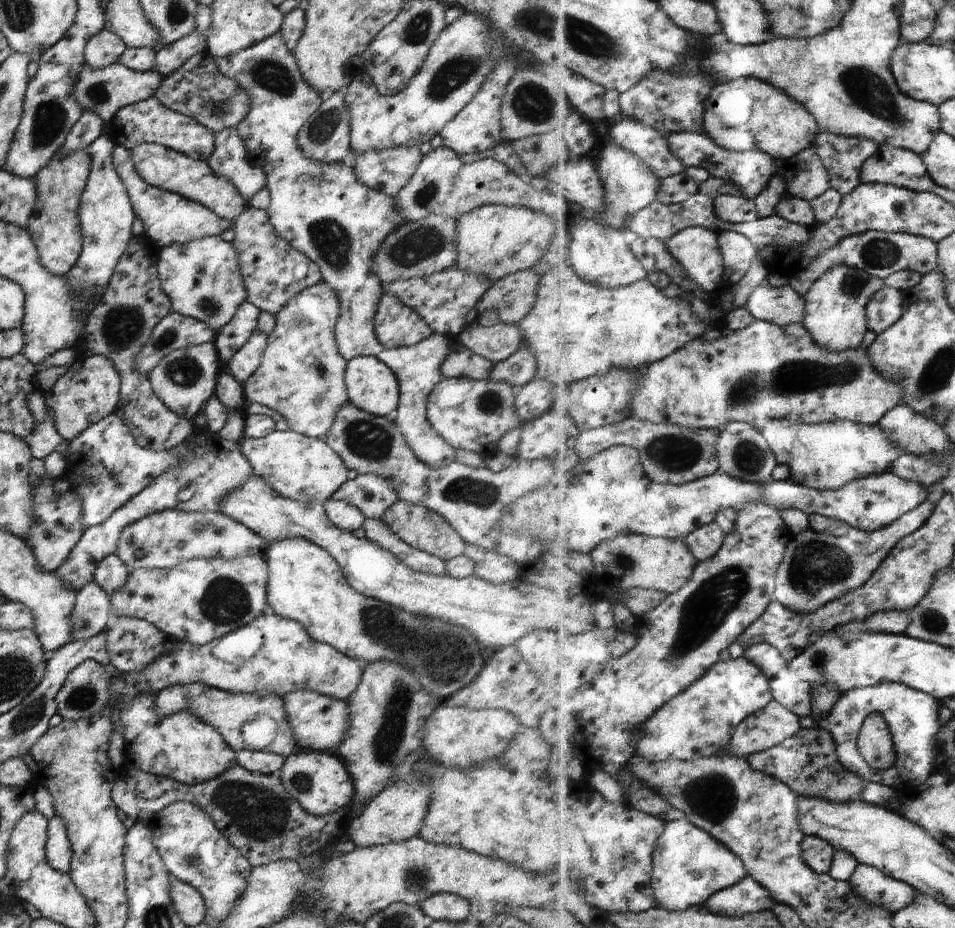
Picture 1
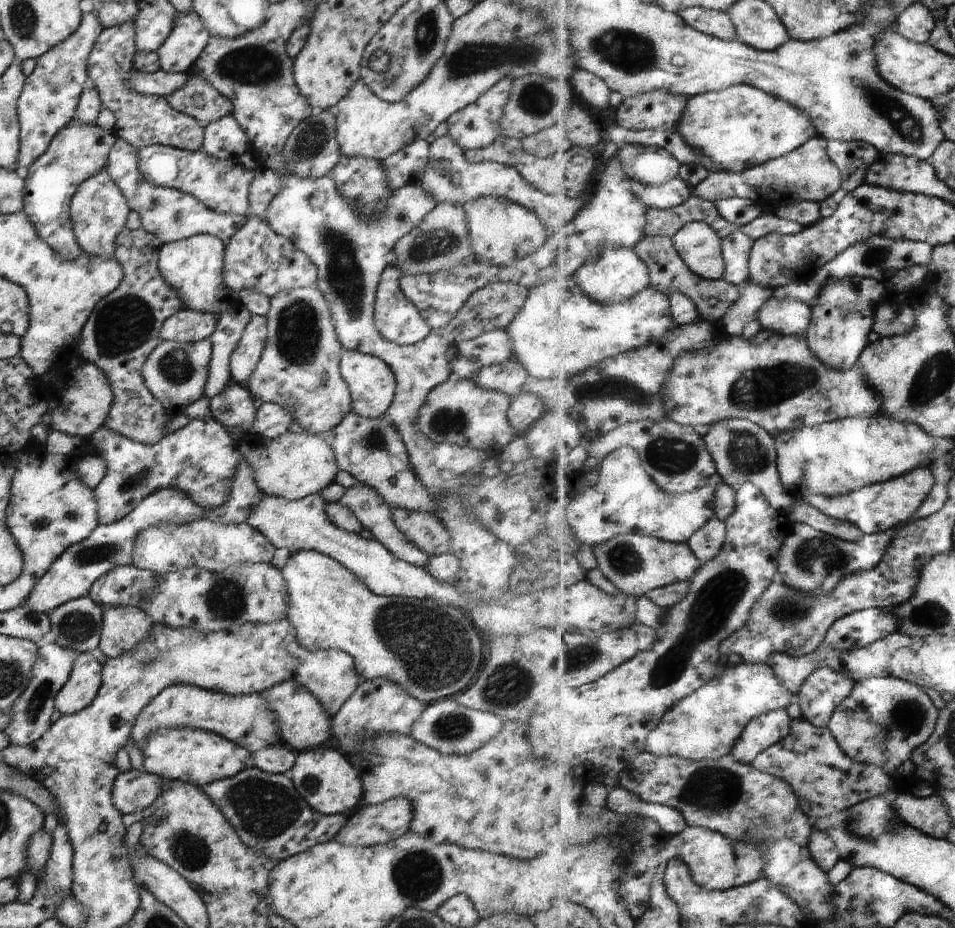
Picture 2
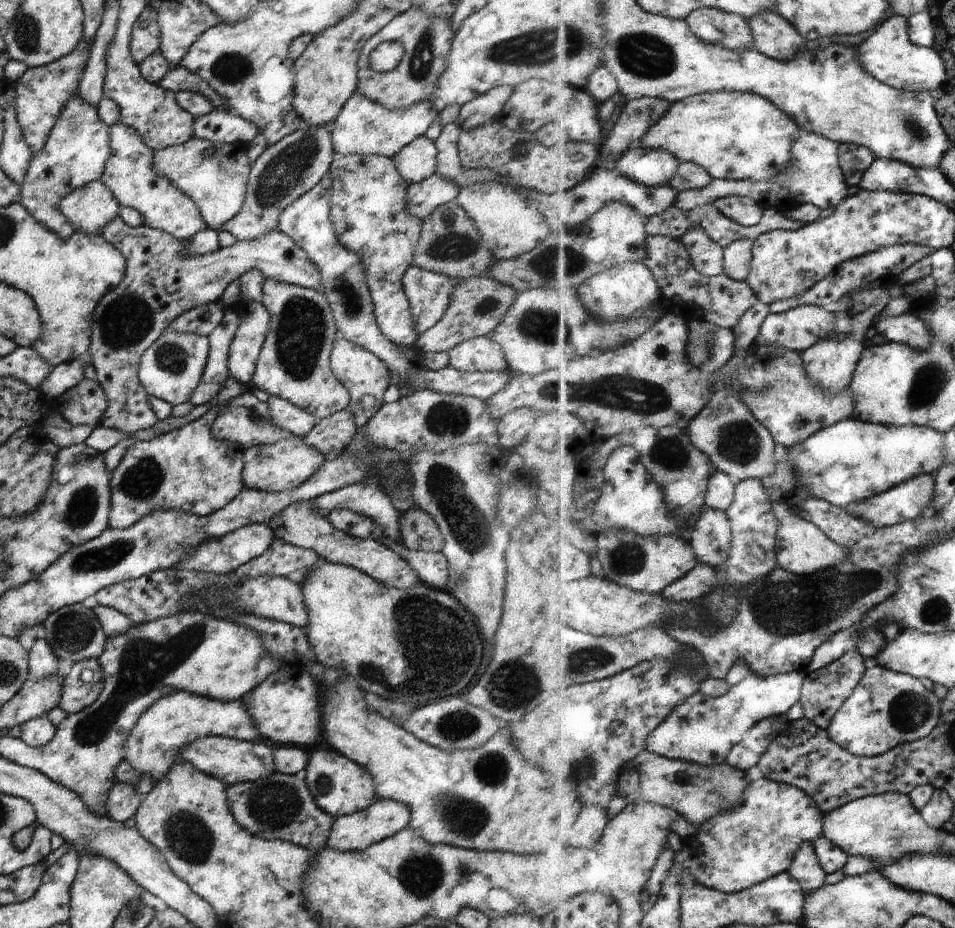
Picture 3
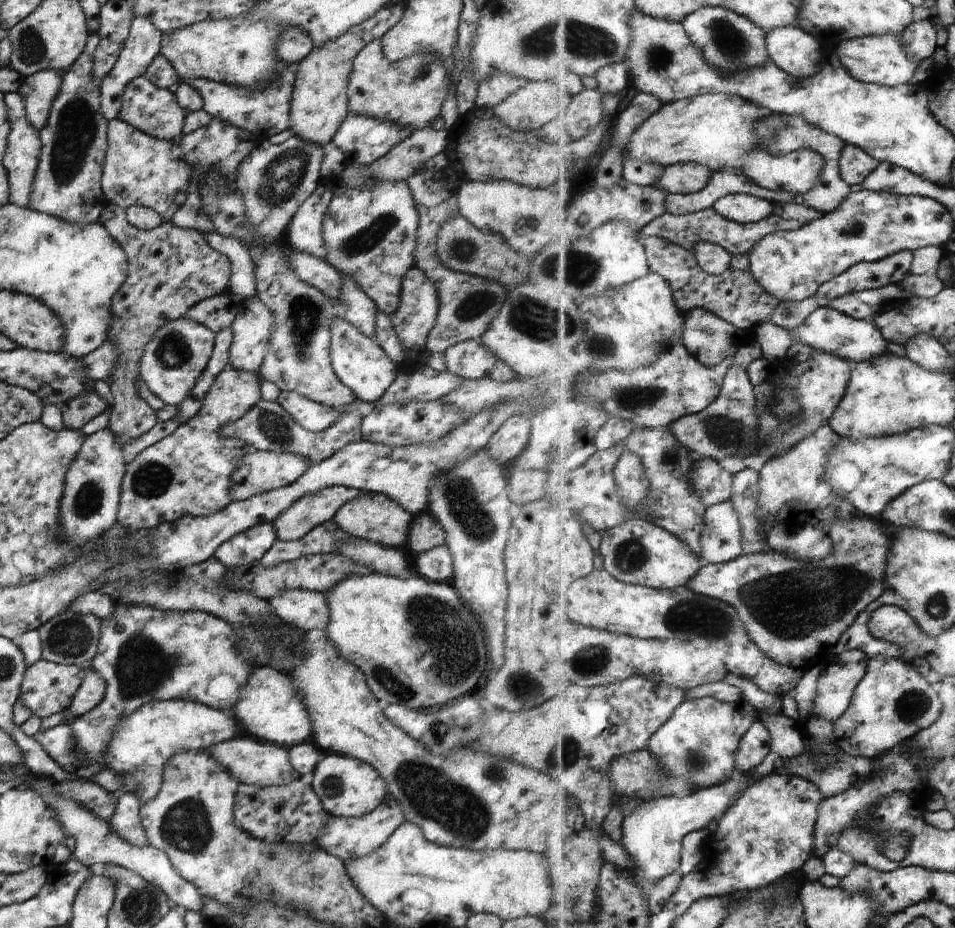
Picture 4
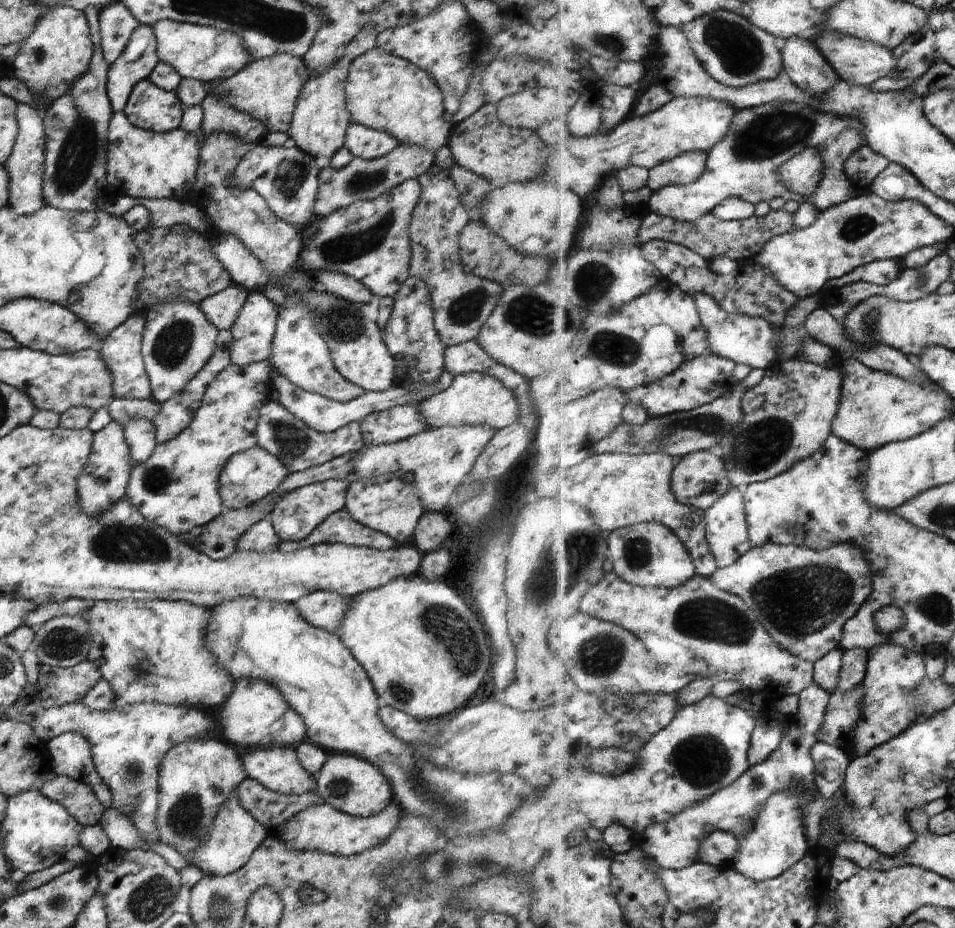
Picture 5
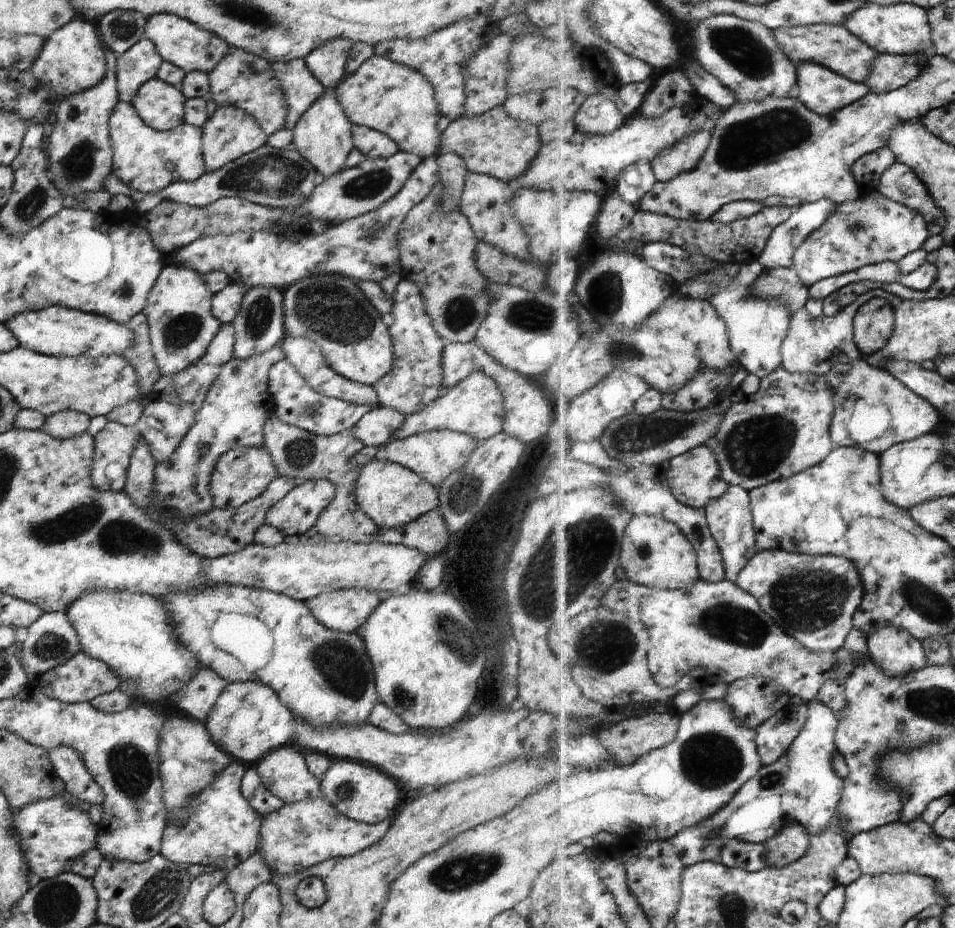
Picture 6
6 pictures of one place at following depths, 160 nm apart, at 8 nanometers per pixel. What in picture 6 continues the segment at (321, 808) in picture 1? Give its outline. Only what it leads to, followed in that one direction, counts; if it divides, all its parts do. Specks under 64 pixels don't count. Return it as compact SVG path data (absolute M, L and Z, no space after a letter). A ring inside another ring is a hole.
M335 759L319 780L320 794L343 816L364 824L377 824L395 813L400 786L383 772L353 760Z

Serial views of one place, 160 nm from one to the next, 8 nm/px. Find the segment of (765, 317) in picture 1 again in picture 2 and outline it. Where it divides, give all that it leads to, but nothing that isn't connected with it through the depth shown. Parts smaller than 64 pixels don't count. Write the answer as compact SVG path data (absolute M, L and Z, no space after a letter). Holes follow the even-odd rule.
M773 296L759 313L762 329L779 334L801 334L807 336L812 324L812 308L797 300L779 300Z

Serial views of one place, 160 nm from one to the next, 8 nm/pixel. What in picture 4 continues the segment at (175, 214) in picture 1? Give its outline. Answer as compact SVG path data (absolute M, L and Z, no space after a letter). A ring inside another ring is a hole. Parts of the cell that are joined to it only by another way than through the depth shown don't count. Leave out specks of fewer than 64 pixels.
M117 117L106 124L106 149L101 167L100 187L104 199L119 208L126 209L131 204L152 208L169 221L171 214L185 200L187 187L193 171L180 157L179 138L165 140L145 134Z

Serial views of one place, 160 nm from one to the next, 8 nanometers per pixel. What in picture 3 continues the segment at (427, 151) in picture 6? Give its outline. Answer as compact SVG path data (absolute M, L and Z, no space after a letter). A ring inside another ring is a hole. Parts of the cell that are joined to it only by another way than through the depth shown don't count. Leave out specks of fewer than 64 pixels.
M411 7L403 14L395 16L379 32L365 41L356 62L355 91L387 110L408 109L423 102L432 95L438 76L444 71L445 57L448 55L452 38L453 30L450 28L449 21L430 17L415 7ZM392 40L401 43L404 50L401 60L393 70L385 74L375 74L374 70L369 68L369 53L379 43Z

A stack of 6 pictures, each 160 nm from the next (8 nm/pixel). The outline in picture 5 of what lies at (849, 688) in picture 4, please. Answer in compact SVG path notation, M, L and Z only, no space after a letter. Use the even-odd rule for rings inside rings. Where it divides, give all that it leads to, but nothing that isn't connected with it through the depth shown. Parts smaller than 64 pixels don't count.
M863 648L843 651L843 666L841 666L836 693L849 692L849 688L857 688L862 685L869 658L869 652L863 650Z

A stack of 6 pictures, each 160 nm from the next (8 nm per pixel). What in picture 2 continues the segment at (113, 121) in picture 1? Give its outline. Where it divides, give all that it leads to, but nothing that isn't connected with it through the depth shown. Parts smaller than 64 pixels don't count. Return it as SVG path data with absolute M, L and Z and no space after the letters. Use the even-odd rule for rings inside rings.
M129 21L103 28L87 55L87 81L97 91L103 108L109 109L115 117L115 124L108 136L111 139L122 138L136 149L167 145L186 151L201 151L202 124L185 113L173 110L162 96L142 95L127 89L128 74L124 72L133 71L129 66L136 51L134 27Z

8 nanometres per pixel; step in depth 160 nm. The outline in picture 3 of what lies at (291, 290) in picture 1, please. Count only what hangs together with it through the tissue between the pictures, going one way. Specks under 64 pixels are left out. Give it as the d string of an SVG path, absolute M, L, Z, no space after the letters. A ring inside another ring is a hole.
M117 214L110 218L100 230L100 235L124 258L125 270L121 282L111 292L105 293L97 302L92 312L90 326L90 345L87 356L95 370L95 378L107 397L107 406L101 415L103 427L118 430L125 434L133 434L143 428L151 428L158 418L147 402L145 389L139 382L138 360L140 354L153 344L154 340L168 327L168 324L180 314L202 304L219 300L225 286L237 280L246 270L255 269L265 279L273 279L303 288L321 292L321 279L318 268L309 257L288 236L275 230L252 241L235 241L231 246L216 251L188 255L184 253L182 242L163 230L151 228L149 225L132 227L123 222Z

